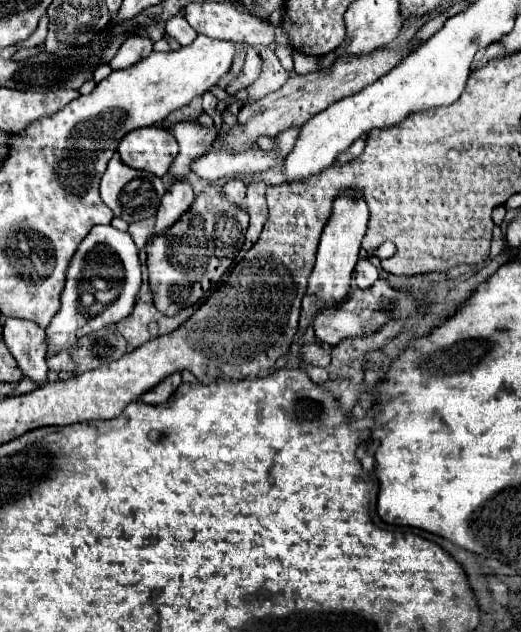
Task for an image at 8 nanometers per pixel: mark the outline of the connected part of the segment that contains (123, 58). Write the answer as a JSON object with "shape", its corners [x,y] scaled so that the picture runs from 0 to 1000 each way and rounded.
{"shape":[[[244,60],[236,73],[228,76],[225,89],[213,95],[217,111],[236,111],[255,104],[259,98],[282,92],[282,85],[294,82],[294,66],[286,60]]]}

